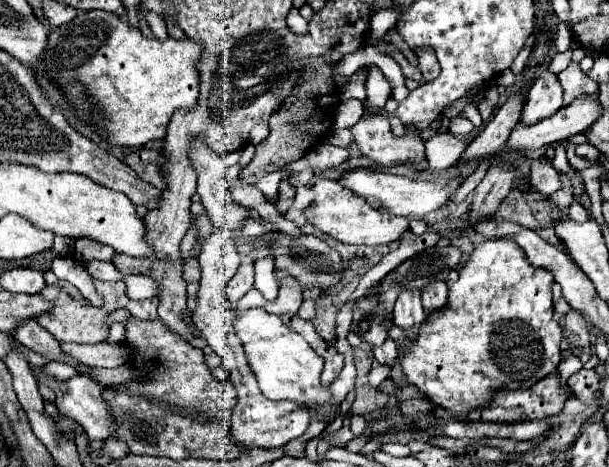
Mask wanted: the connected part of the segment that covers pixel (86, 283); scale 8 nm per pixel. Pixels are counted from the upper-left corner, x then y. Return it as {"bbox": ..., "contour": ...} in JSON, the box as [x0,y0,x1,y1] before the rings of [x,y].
{"bbox":[51,256,102,307],"contour":[[[73,256],[55,258],[51,263],[51,270],[59,279],[75,286],[91,304],[99,307],[102,305],[102,296],[93,288],[93,278]]]}

